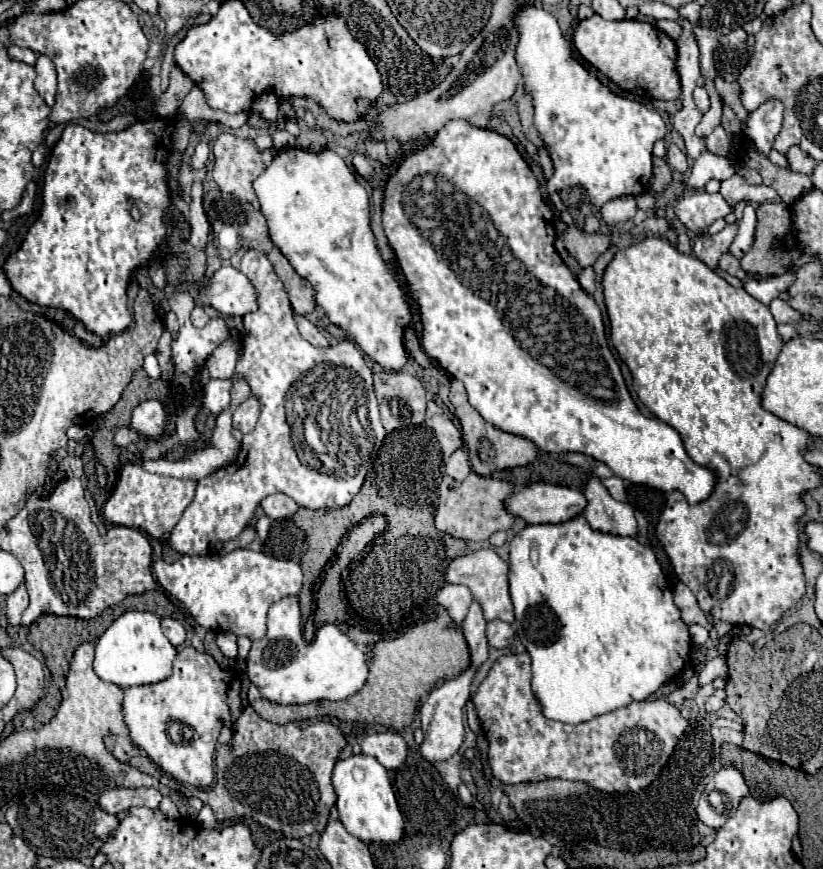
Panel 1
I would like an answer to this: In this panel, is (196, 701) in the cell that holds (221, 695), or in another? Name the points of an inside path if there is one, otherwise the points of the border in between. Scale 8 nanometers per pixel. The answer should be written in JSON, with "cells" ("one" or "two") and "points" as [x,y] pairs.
{"cells":"one","points":[[209,695]]}

